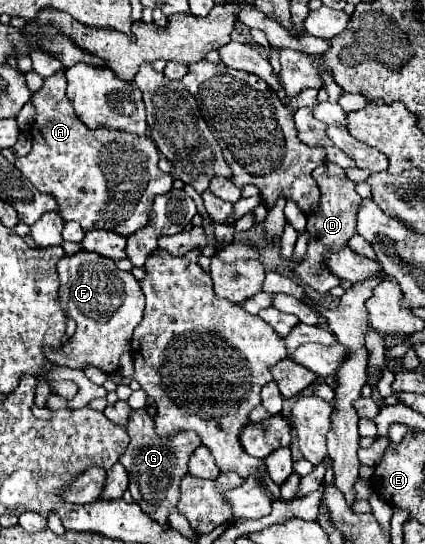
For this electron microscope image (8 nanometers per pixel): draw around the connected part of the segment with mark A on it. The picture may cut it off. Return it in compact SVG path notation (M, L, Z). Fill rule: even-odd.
M64 70L44 78L44 86L32 96L32 106L36 108L32 150L16 160L16 168L34 188L56 198L62 220L76 220L84 230L116 230L124 238L144 228L154 198L170 192L174 182L170 174L158 168L160 152L156 144L132 132L108 130L106 126L90 130L84 126L66 96Z

